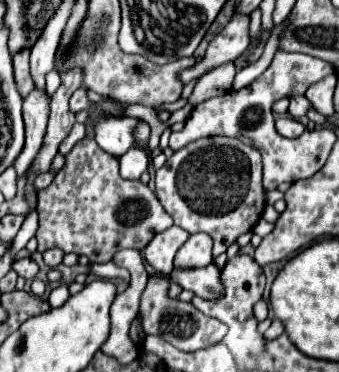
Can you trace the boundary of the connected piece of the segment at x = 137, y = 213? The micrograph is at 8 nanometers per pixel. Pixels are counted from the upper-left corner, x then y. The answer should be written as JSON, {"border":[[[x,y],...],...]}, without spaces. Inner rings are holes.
{"border":[[[88,138],[66,154],[64,168],[54,182],[38,192],[38,216],[38,252],[56,246],[64,252],[84,254],[90,262],[108,262],[122,248],[142,250],[154,234],[174,224],[156,194],[140,180],[124,180],[118,174],[118,158],[108,156],[96,140]]]}

